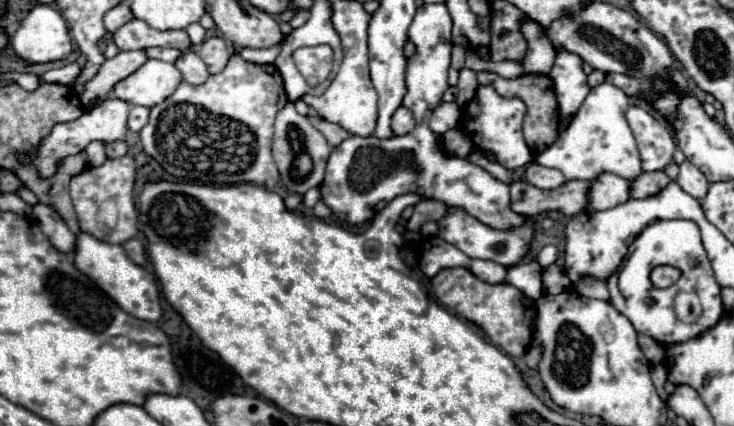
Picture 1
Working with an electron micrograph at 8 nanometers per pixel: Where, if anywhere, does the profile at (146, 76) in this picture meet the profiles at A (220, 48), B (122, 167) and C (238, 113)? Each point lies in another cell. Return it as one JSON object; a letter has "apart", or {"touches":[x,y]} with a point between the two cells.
{"A":"apart","B":"apart","C":{"touches":[167,96]}}

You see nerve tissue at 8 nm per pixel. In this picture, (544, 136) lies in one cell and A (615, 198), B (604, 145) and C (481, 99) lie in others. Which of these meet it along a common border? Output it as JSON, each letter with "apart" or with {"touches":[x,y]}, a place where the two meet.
{"A":"apart","B":{"touches":[550,145]},"C":{"touches":[523,118]}}

